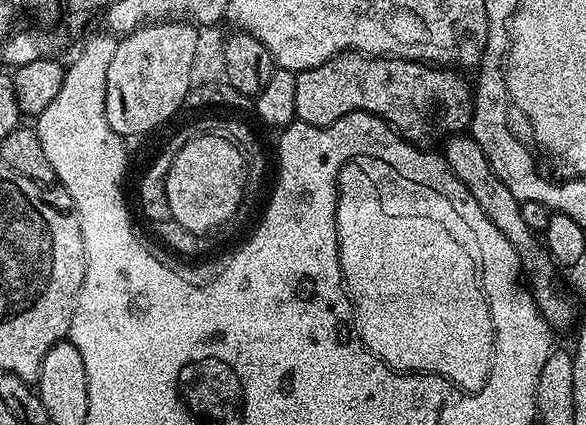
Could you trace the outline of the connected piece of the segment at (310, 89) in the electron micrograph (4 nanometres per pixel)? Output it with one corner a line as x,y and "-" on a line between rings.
337,55
324,65
297,72
296,119
313,127
327,127
348,113
363,111
389,123
410,143
438,145
451,135
463,134
474,117
472,87
462,75
454,69
411,59

